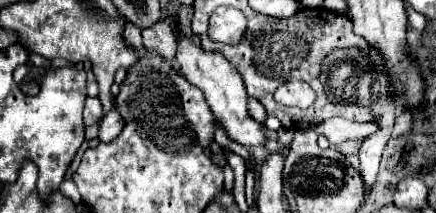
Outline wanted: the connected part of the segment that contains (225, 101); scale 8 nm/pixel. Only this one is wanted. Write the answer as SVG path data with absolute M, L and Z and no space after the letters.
M179 37L177 41L179 41L179 49L177 49L175 65L179 65L181 75L185 75L195 87L199 87L203 91L209 109L219 119L227 137L247 149L263 147L267 143L265 127L263 127L263 123L251 119L251 115L247 111L247 93L245 93L245 87L243 87L243 81L241 81L241 75L237 73L237 69L233 69L233 65L223 55L205 53L199 45L195 45L187 37Z

